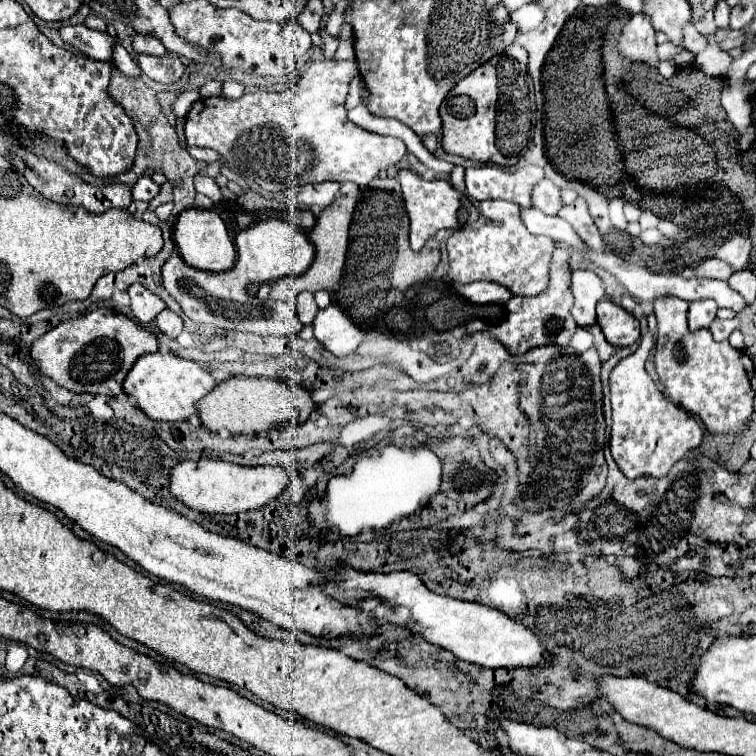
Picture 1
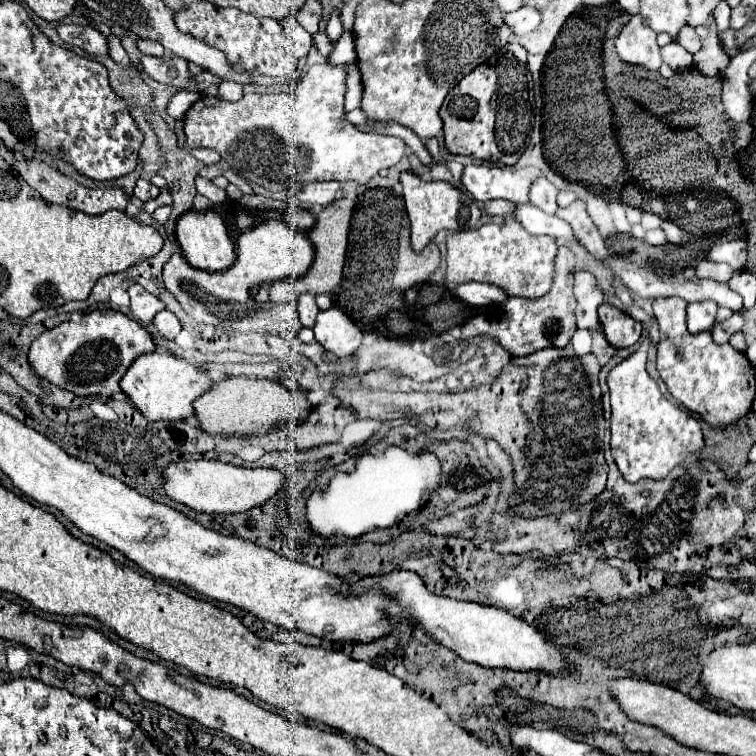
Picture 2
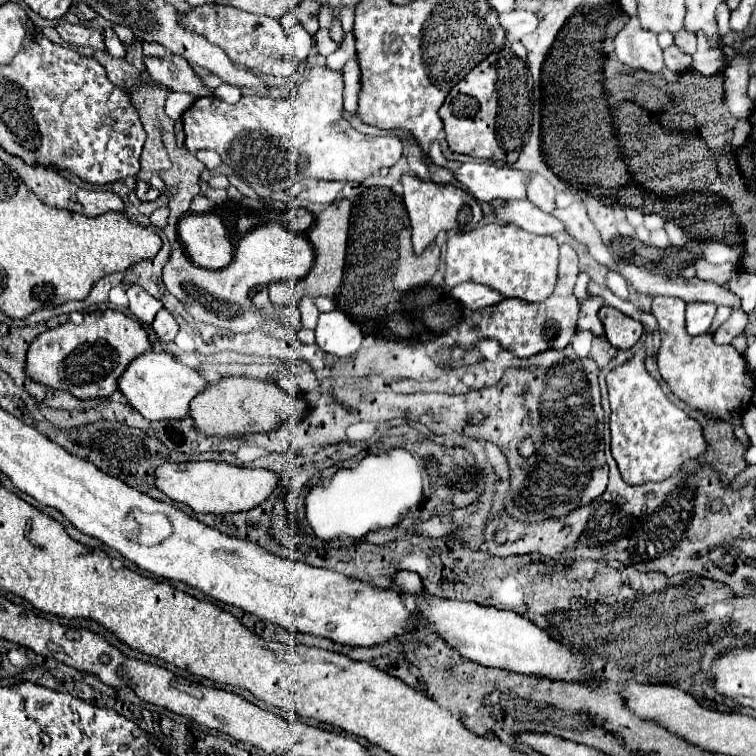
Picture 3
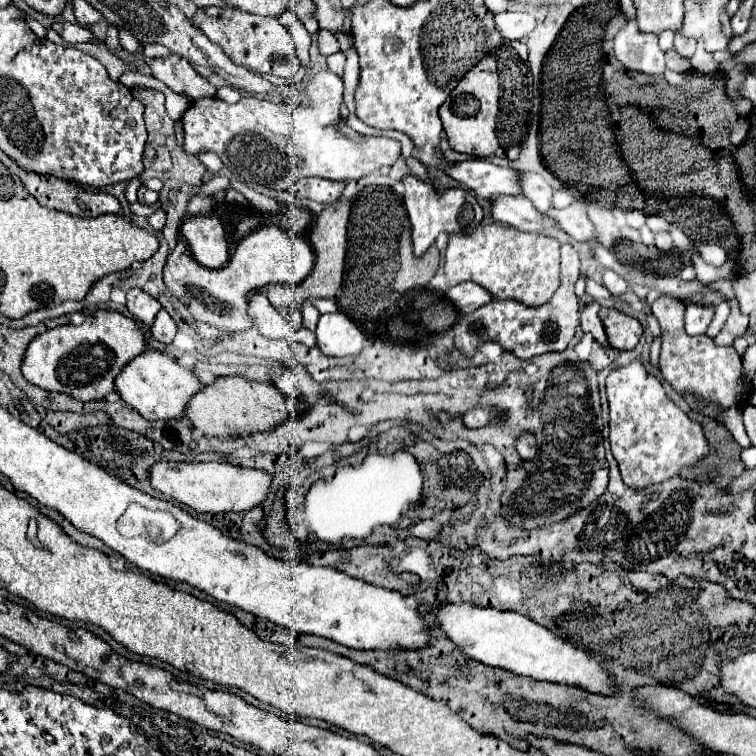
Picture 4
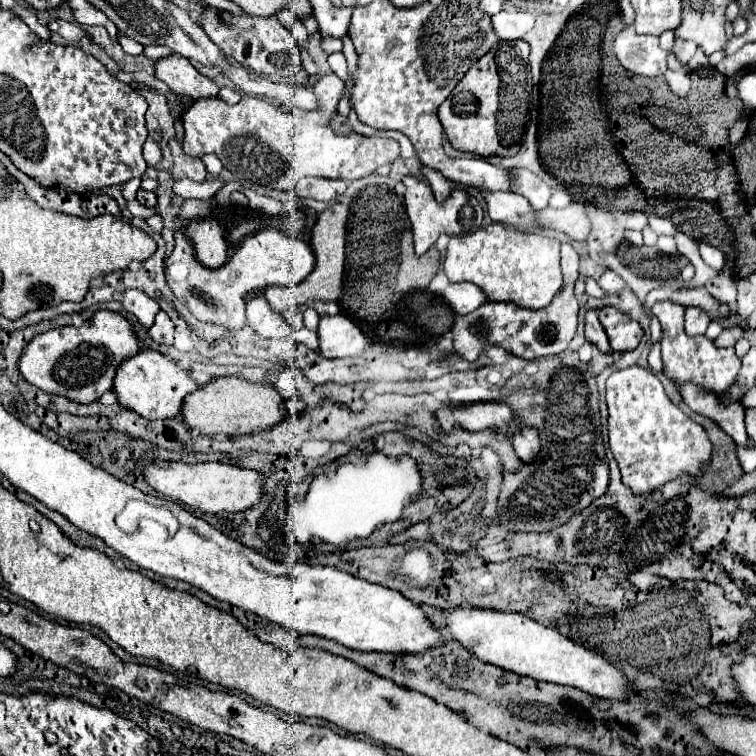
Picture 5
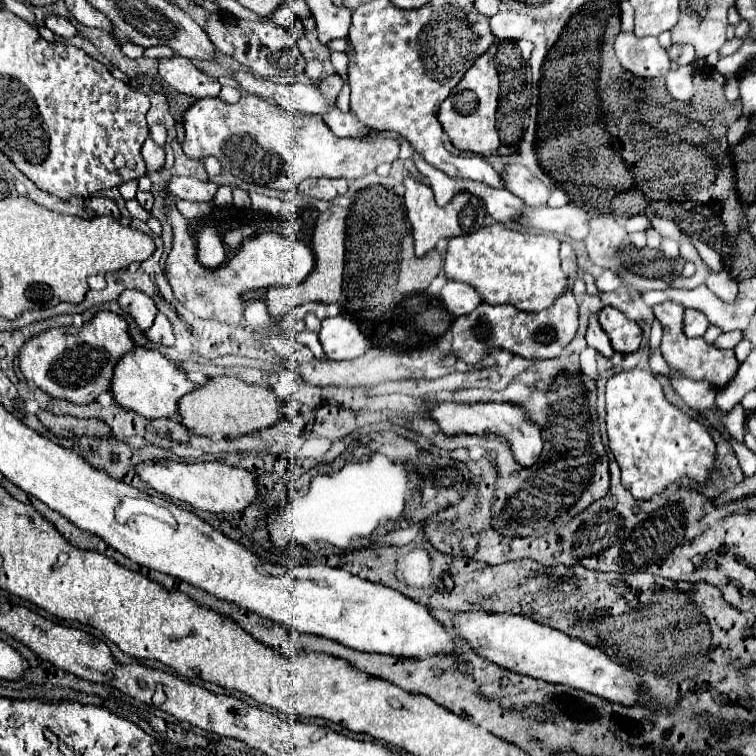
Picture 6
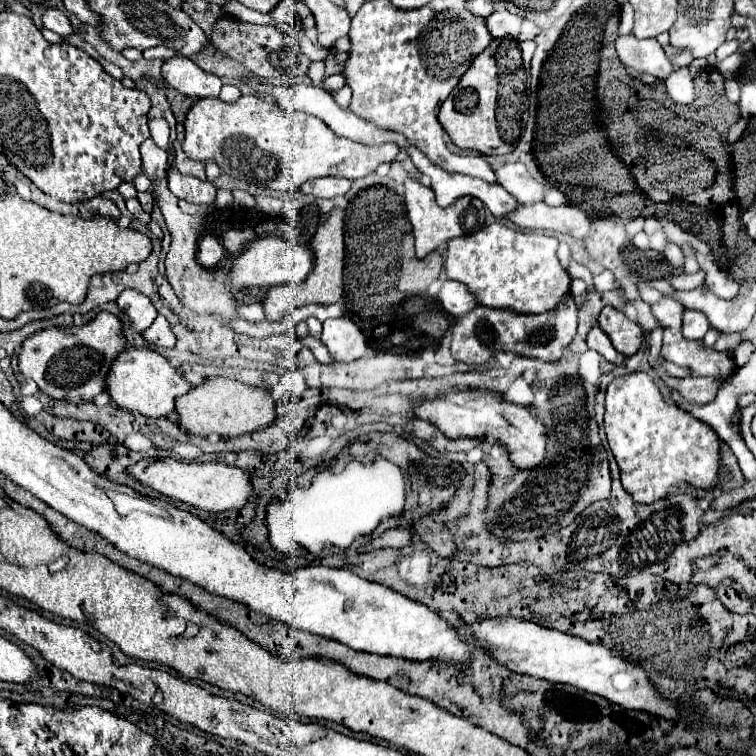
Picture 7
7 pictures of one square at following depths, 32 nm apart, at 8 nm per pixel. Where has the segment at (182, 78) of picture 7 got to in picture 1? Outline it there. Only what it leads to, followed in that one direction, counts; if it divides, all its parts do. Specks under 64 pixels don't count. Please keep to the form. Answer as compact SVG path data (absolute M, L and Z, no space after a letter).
M140 54L138 56L138 66L142 70L142 74L146 74L148 78L162 82L162 84L176 84L182 80L184 76L184 62L176 56L148 56L148 54Z

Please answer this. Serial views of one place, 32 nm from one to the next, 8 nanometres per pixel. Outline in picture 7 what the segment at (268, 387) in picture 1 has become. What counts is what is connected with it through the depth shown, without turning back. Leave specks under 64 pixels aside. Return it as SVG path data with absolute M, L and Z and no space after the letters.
M206 378L204 384L190 388L180 400L176 400L178 424L194 436L218 434L220 438L236 438L270 426L276 418L276 404L268 390L246 386L228 378Z

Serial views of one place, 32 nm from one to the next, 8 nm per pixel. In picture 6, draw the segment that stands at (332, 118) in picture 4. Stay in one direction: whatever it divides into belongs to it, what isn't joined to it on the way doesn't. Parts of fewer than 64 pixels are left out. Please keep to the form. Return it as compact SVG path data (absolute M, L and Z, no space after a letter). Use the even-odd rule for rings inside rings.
M334 74L334 76L326 76L326 78L322 78L322 82L318 84L318 88L320 88L320 92L324 94L324 96L328 96L328 100L336 100L336 96L338 96L338 92L340 92L340 88L344 86L344 80L338 76L338 74ZM246 94L236 104L226 104L220 98L202 98L196 100L188 112L184 114L186 140L182 142L182 150L188 158L202 160L206 156L216 156L222 164L222 170L228 174L256 186L266 186L274 190L296 190L306 178L346 178L356 180L370 172L374 172L382 162L394 162L400 152L400 144L396 140L354 140L354 138L338 138L326 126L320 116L304 114L304 112L288 112L278 104L266 102L260 96Z

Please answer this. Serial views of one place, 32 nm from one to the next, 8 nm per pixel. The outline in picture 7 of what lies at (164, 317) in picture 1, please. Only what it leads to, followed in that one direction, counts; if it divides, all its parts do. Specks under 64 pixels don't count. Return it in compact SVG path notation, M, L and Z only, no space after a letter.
M158 316L158 318L152 322L152 326L146 328L146 330L142 332L142 338L144 338L146 342L150 342L150 344L164 346L164 348L172 348L174 342L176 342L176 338L174 338L174 334L172 334L172 330L170 330L170 326L168 326L168 322L166 322L164 316Z

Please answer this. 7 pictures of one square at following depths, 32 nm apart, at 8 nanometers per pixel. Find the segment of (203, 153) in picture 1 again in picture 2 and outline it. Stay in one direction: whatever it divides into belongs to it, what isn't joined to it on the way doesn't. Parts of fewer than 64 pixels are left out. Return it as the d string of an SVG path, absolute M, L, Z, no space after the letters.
M196 148L192 150L192 156L196 156L200 162L204 162L206 166L212 166L212 164L218 164L220 162L220 154L214 152L214 150L204 150L204 148Z

